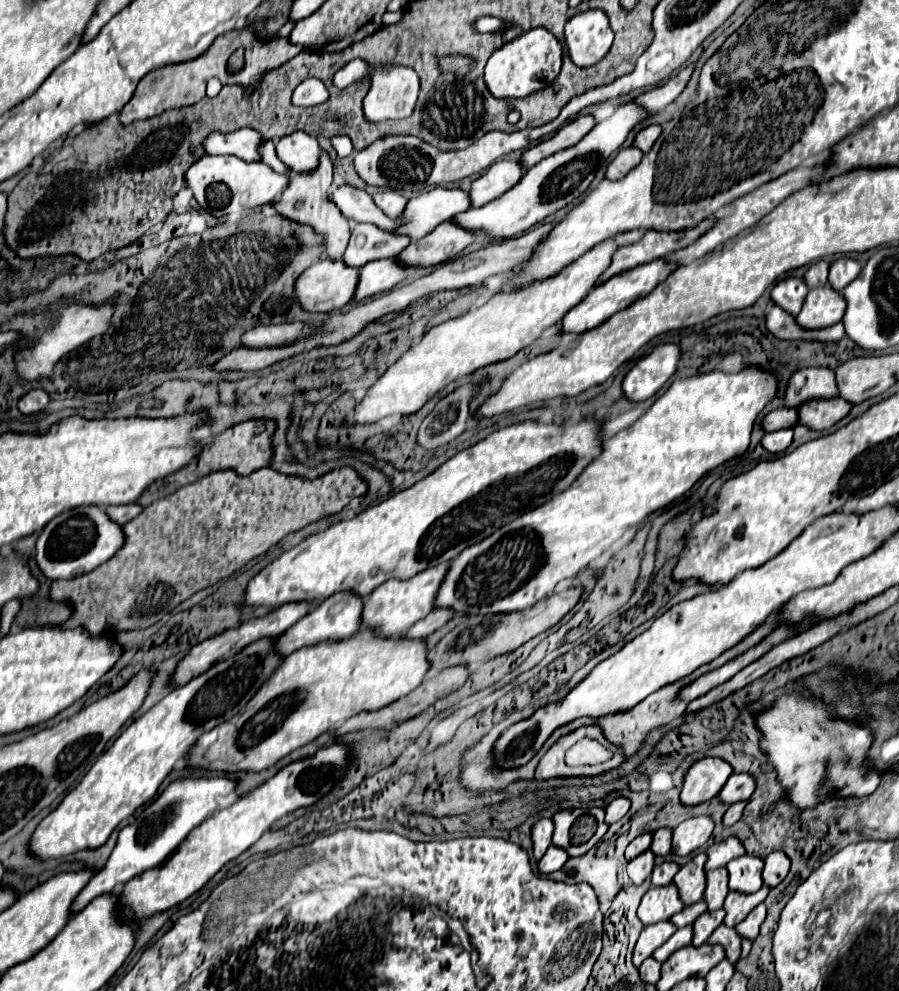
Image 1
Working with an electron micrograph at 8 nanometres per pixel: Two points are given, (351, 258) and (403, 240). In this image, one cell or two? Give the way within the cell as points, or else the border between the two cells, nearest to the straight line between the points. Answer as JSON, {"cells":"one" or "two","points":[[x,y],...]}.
{"cells":"one","points":[[377,253]]}

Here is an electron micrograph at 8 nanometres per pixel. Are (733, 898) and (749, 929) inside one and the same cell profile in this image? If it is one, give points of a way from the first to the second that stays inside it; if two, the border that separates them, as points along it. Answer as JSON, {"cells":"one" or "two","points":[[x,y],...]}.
{"cells":"two","points":[[735,928],[735,926],[738,923],[744,921],[744,919],[748,916],[748,913],[752,911],[752,909],[755,909],[758,905],[765,903]]}

